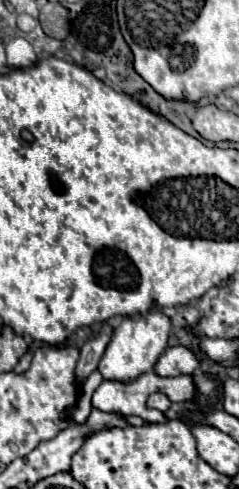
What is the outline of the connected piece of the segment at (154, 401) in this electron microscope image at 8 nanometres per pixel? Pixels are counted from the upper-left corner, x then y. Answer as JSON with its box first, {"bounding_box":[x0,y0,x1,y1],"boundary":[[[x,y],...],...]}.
{"bounding_box":[146,394,172,412],"boundary":[[[150,394],[146,404],[148,404],[148,408],[156,408],[160,412],[166,412],[172,406],[172,402],[164,394]]]}

